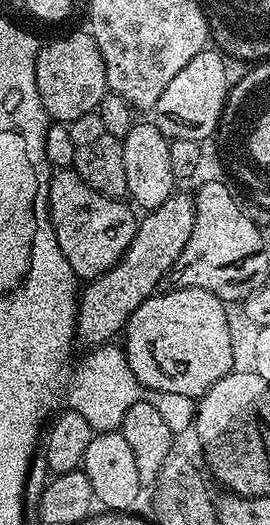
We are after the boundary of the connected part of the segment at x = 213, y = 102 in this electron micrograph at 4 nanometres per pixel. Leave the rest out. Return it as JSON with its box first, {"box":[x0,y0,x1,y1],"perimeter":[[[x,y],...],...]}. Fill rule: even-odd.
{"box":[154,47,230,143],"perimeter":[[[205,47],[166,83],[166,91],[162,91],[154,110],[154,123],[169,139],[194,139],[204,143],[212,132],[215,134],[219,130],[230,88],[225,78],[225,58],[219,48]]]}

